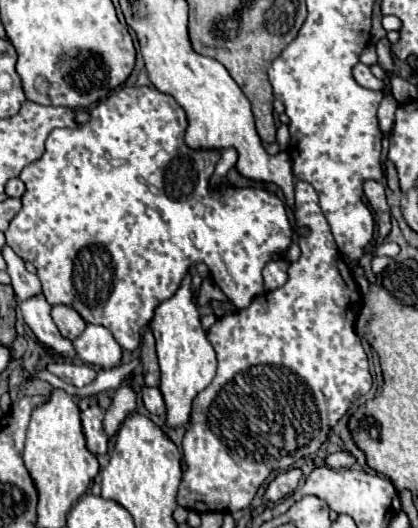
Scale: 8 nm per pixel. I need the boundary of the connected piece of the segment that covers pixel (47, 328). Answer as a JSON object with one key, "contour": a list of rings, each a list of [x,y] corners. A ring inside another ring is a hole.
{"contour":[[[34,295],[32,299],[26,299],[20,303],[20,309],[22,309],[22,315],[24,315],[24,321],[30,325],[30,329],[34,331],[34,335],[52,347],[52,355],[60,355],[60,357],[74,357],[74,347],[68,339],[64,339],[60,335],[60,331],[56,329],[52,317],[50,317],[50,311],[52,307],[48,305],[48,301],[42,297],[42,295]]]}

